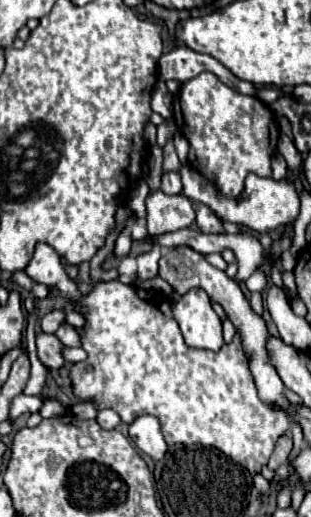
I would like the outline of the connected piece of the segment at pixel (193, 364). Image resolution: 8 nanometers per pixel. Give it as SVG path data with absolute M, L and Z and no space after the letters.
M39 241L35 245L33 259L27 265L25 273L33 281L43 283L51 289L59 289L65 297L83 303L83 317L87 323L81 343L89 357L87 361L75 363L71 367L73 393L79 399L95 399L99 409L115 409L121 415L123 423L129 423L133 421L133 417L143 413L155 415L161 421L167 445L201 443L205 447L217 447L227 457L249 469L249 473L259 473L261 467L267 465L277 439L289 429L291 419L287 411L267 405L259 399L249 367L249 357L245 357L241 335L235 335L233 341L223 345L219 351L189 349L185 347L179 325L171 313L171 303L159 291L147 291L137 289L133 285L125 285L121 281L109 281L95 285L93 291L87 295L79 295L75 283L67 277L63 269L61 257L45 241Z

